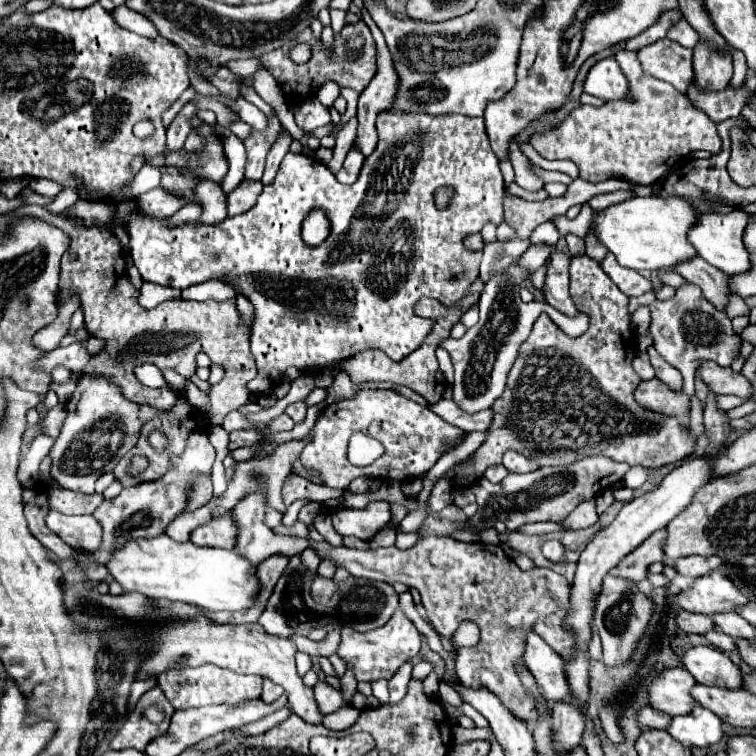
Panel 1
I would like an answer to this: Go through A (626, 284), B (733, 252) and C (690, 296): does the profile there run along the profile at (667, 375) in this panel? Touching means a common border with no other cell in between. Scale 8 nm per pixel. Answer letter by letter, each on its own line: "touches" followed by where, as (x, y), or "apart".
A: apart
B: apart
C: touches (669, 363)

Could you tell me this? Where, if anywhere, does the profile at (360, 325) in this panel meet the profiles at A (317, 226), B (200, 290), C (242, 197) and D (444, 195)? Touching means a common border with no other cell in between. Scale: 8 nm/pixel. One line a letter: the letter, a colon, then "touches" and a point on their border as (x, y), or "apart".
A: touches (303, 220)
B: touches (213, 279)
C: touches (251, 207)
D: touches (450, 198)

